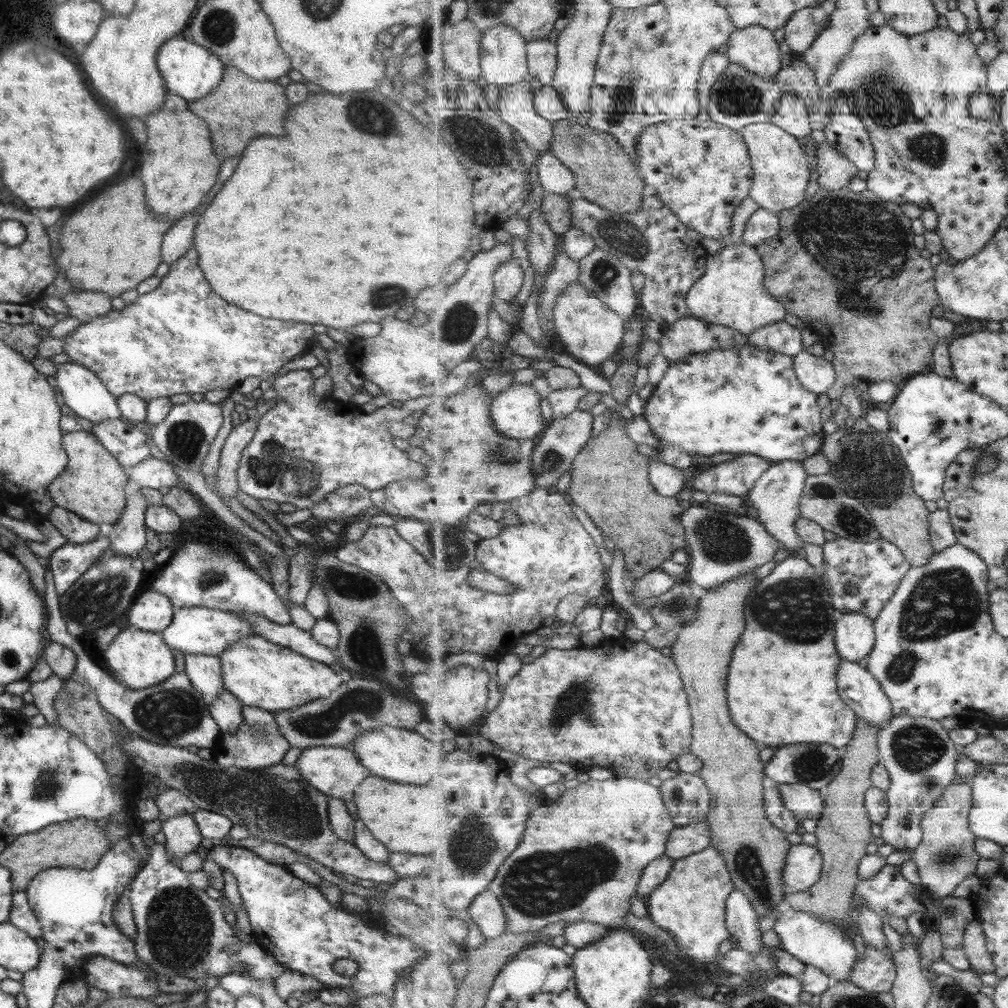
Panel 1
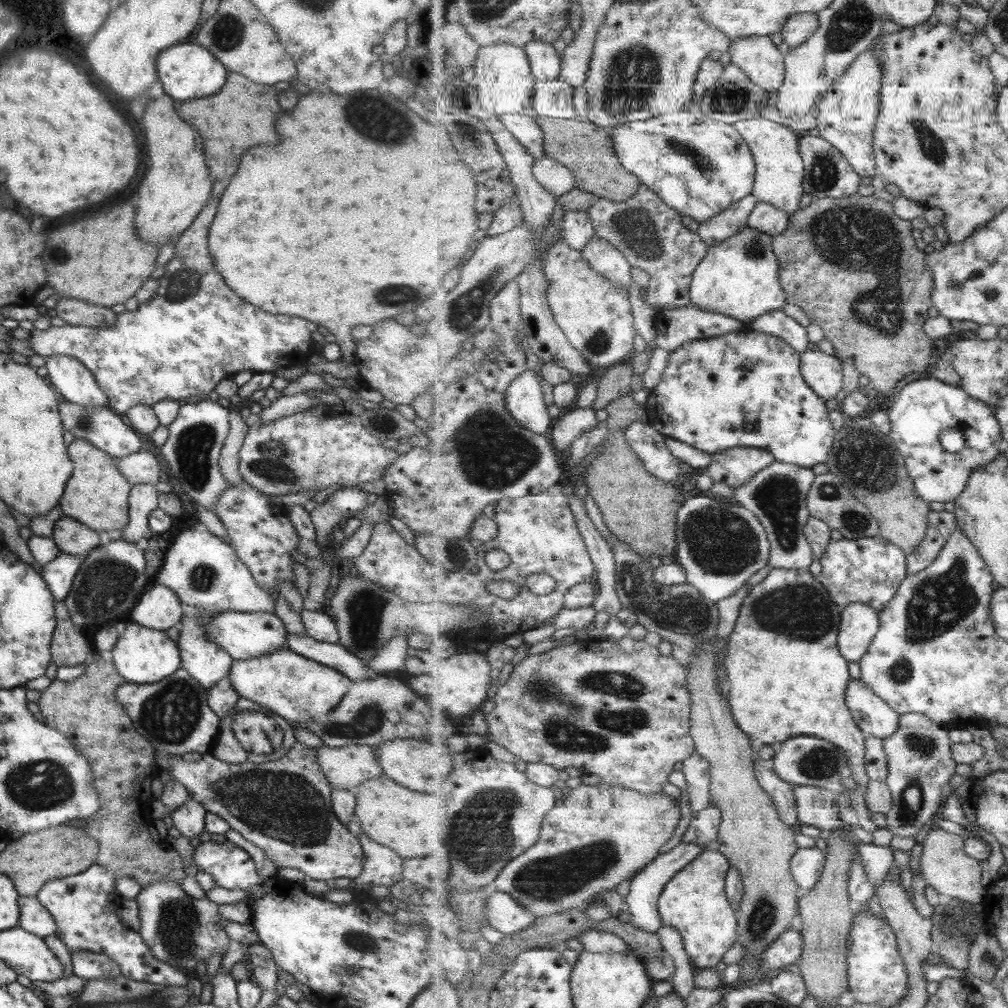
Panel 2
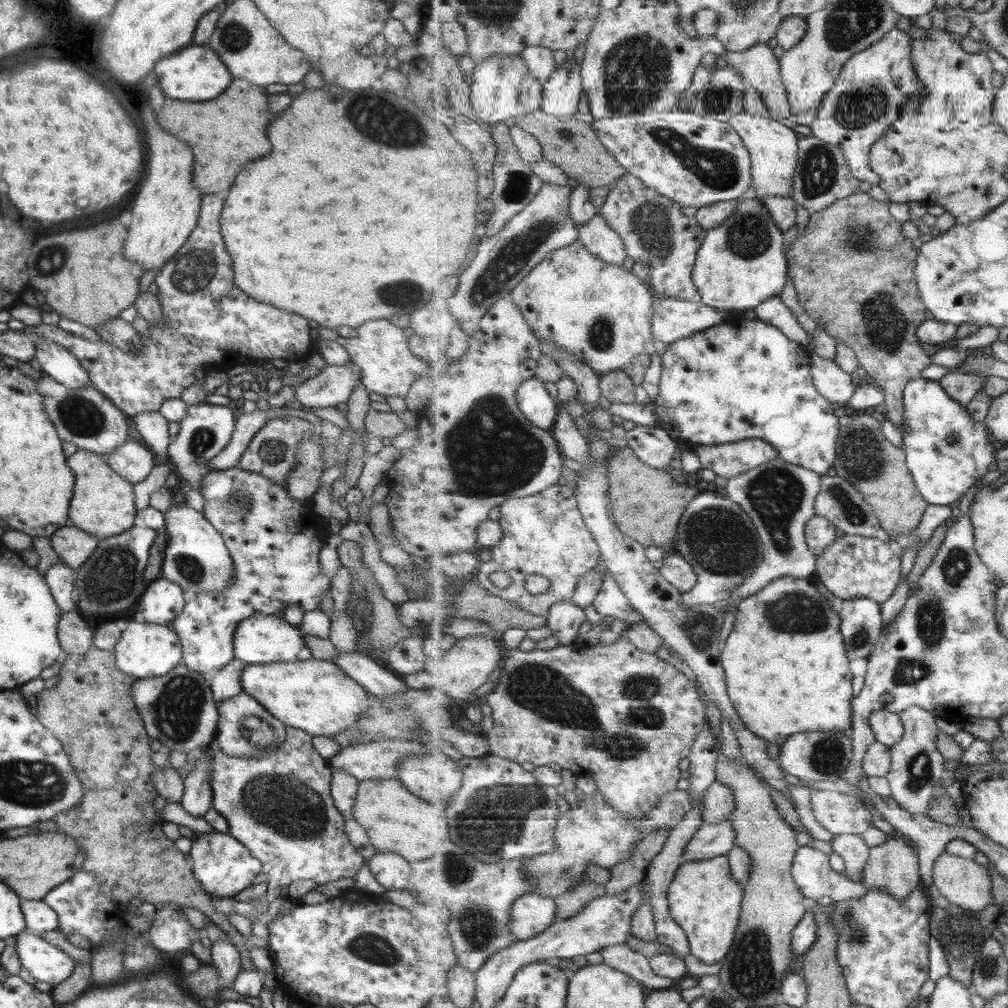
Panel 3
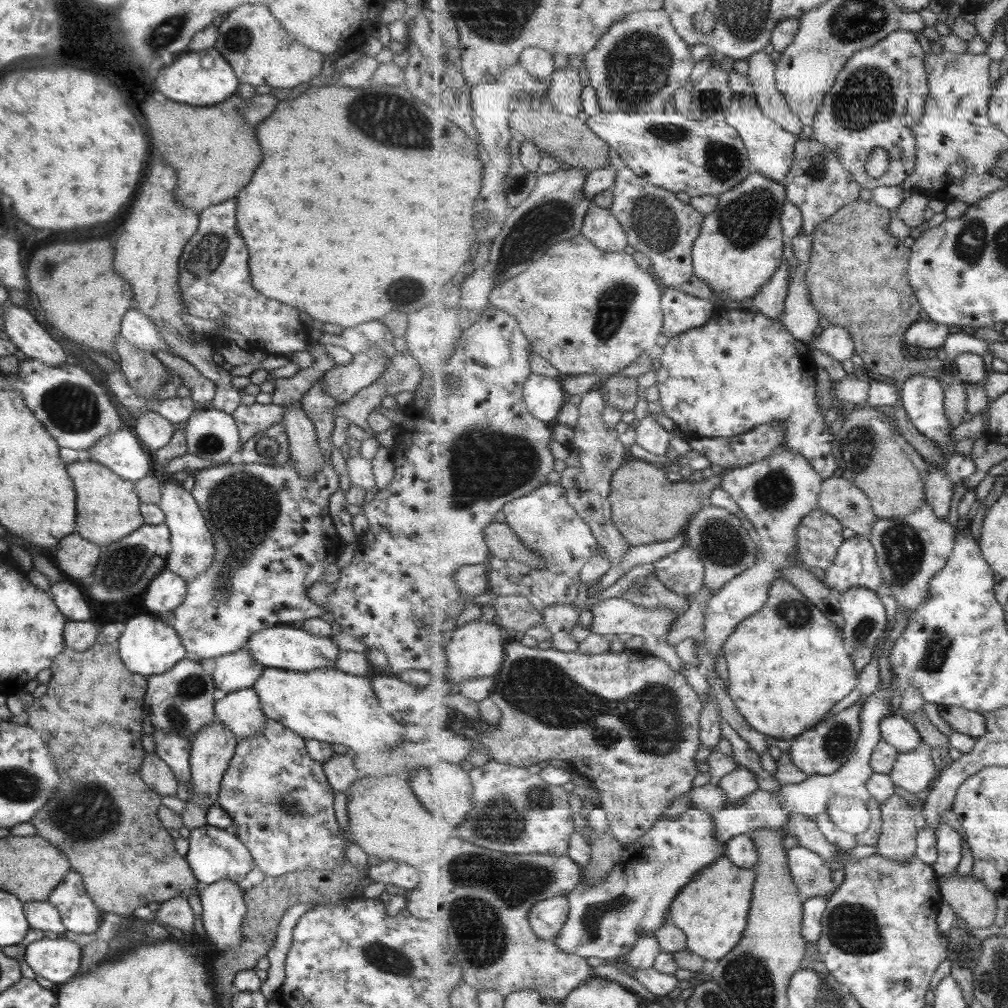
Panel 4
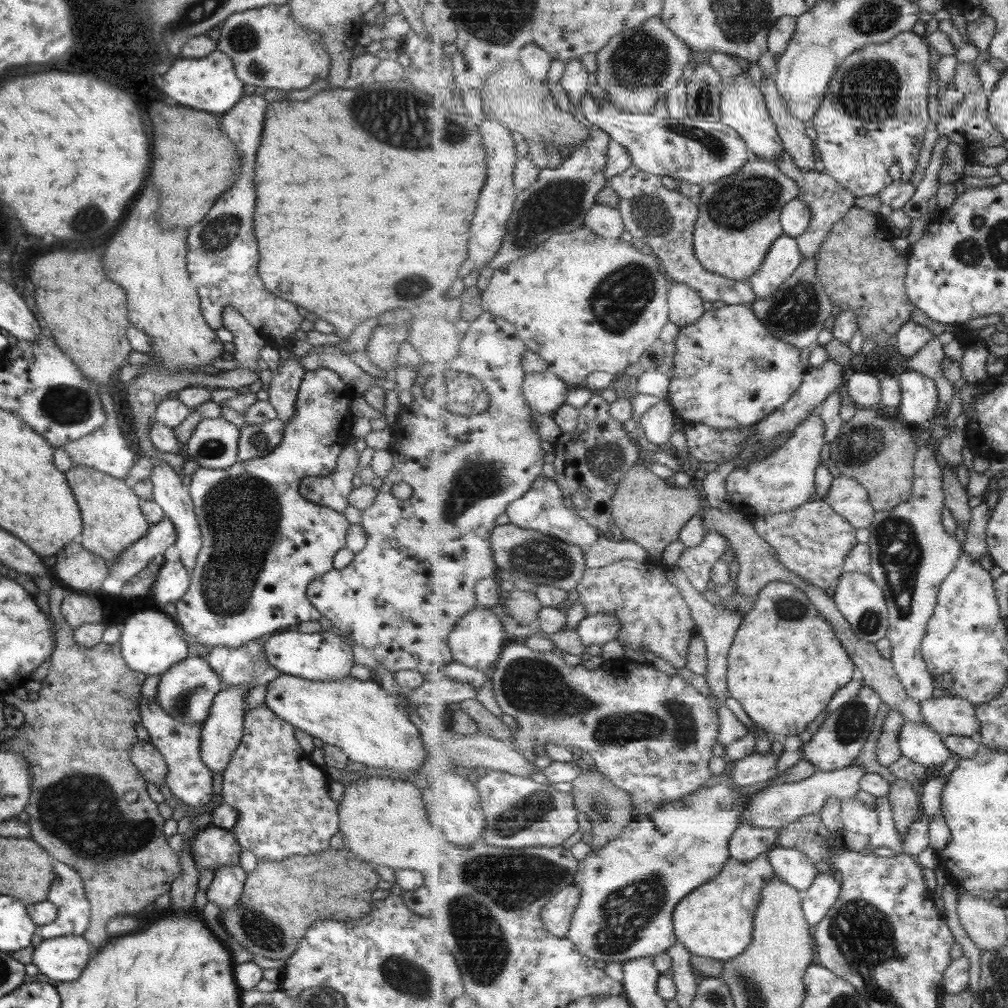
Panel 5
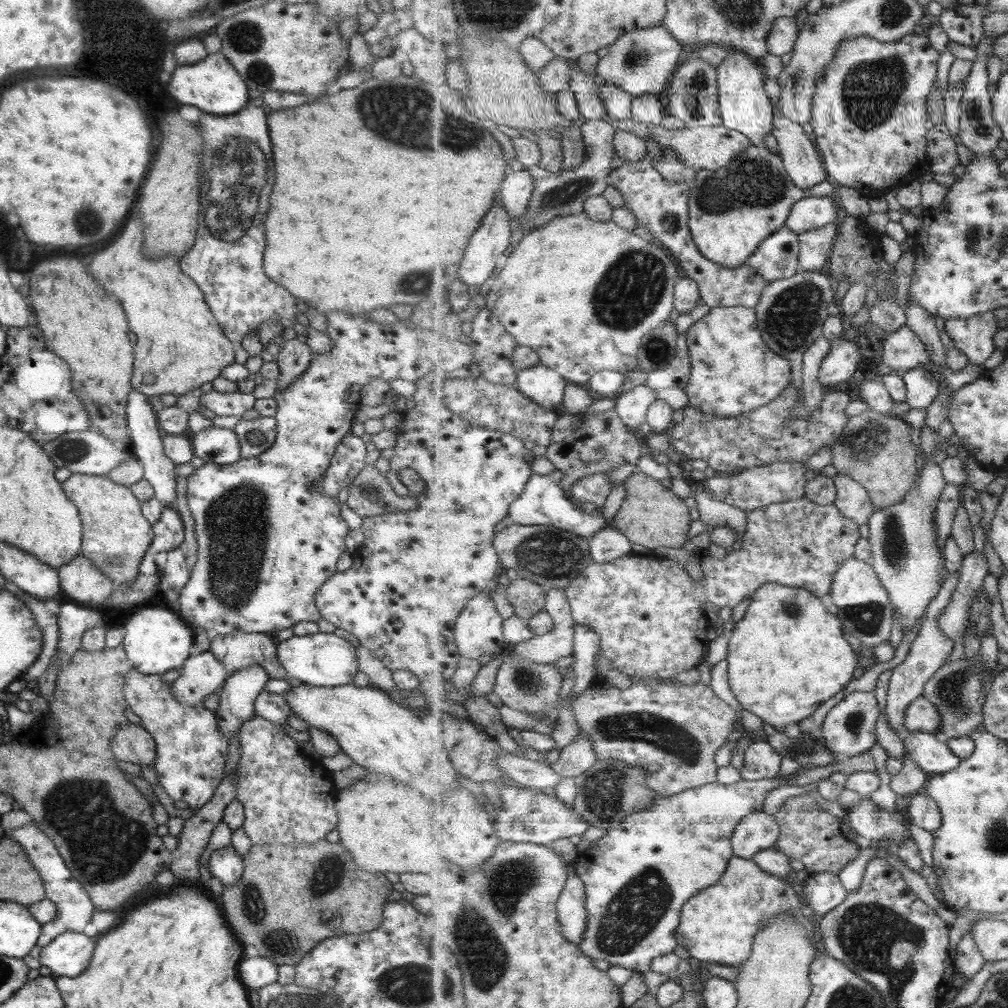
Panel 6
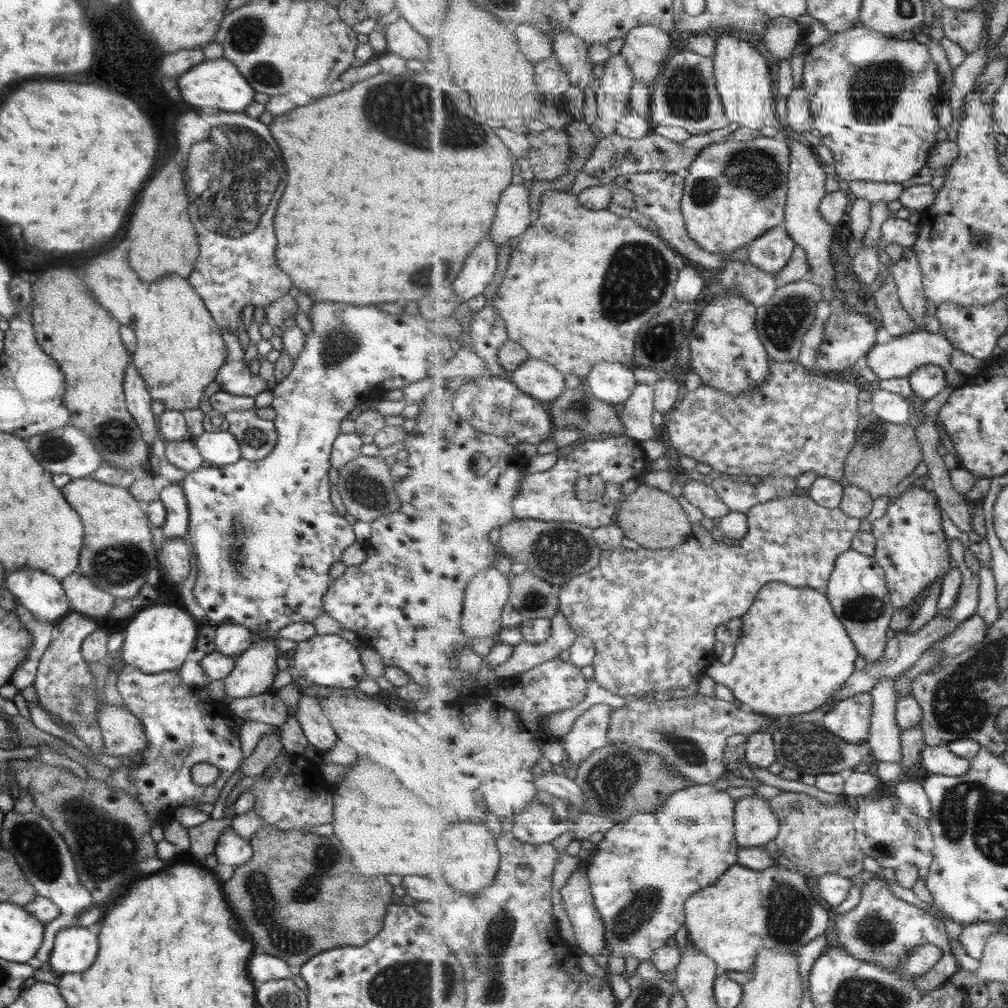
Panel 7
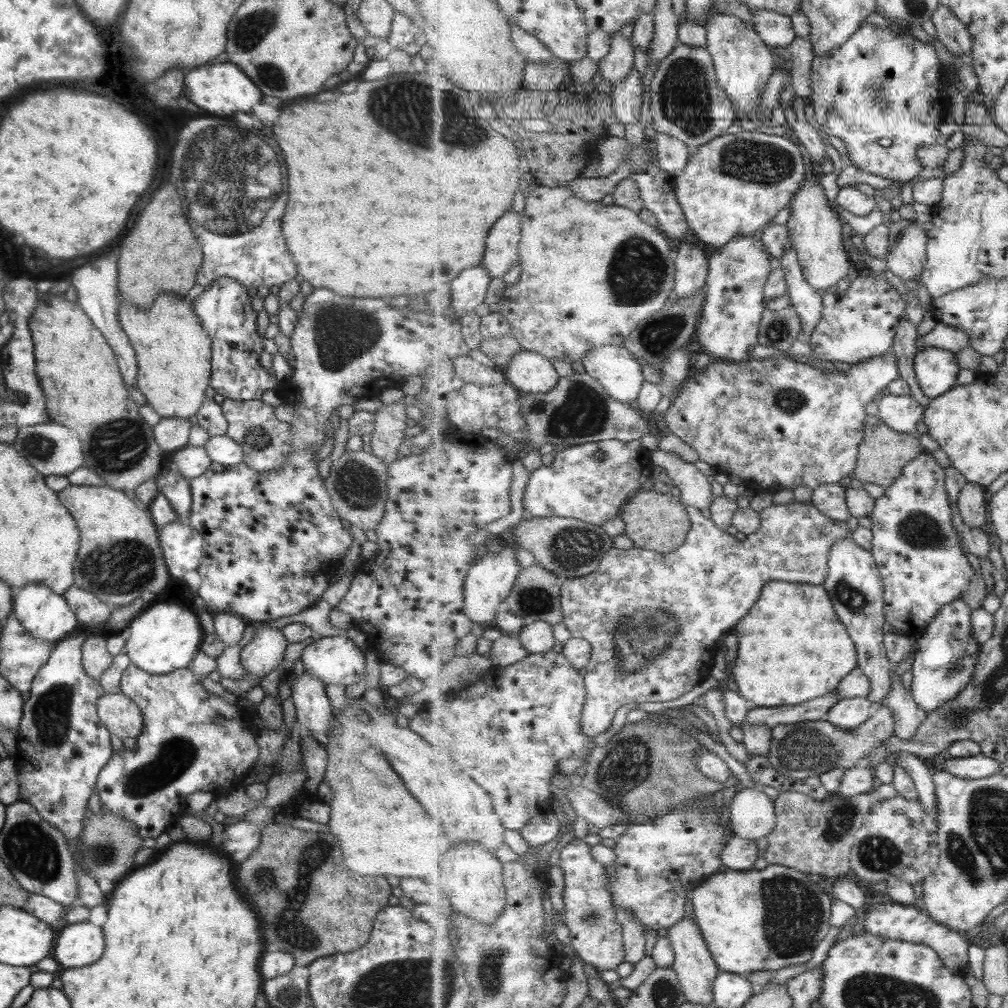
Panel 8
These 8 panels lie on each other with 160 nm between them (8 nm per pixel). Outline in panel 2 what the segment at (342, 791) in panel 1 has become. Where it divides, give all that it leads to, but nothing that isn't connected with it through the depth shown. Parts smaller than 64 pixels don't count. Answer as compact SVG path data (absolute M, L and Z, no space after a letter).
M350 744L342 747L321 745L315 751L316 765L333 790L354 791L365 779L383 775L374 756L374 747Z

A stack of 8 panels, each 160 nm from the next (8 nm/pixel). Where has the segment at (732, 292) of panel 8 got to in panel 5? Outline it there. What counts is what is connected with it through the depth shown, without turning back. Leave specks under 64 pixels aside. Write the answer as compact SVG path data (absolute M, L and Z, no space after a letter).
M719 304L714 305L697 321L695 324L683 327L679 330L676 341L674 342L676 351L674 354L674 367L670 376L670 385L668 392L668 401L674 408L676 416L683 421L683 424L707 424L717 430L727 430L738 428L738 426L751 426L765 417L769 417L777 409L781 409L790 401L790 398L801 388L802 382L806 378L807 368L803 368L800 348L790 342L785 342L781 337L773 334L766 324L755 314L752 307L743 306L742 304Z

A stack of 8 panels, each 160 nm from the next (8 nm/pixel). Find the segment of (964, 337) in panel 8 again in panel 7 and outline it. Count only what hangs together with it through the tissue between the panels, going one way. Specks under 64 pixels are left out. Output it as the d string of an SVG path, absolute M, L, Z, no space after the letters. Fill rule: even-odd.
M917 331L892 337L892 339L886 343L877 343L868 353L867 364L881 381L899 377L908 378L908 376L912 372L915 372L920 366L936 364L949 371L949 373L947 373L948 386L956 389L965 385L968 381L971 381L972 377L965 373L957 372L957 370L951 366L950 360L955 349L945 335L938 335L938 333L927 331ZM773 358L770 359L770 365L772 366L772 373L770 378L754 388L751 392L744 392L744 394L738 394L734 396L728 392L721 392L708 384L701 383L694 391L685 393L684 397L677 403L677 405L669 412L666 417L665 426L665 440L668 444L679 452L681 455L689 456L695 461L703 462L713 468L714 471L719 471L724 476L734 478L734 476L741 474L750 476L770 477L775 475L776 477L795 477L800 474L813 471L818 474L819 477L829 477L839 482L844 476L844 470L846 469L847 457L850 456L853 450L857 438L857 432L859 428L860 418L863 418L863 414L859 410L859 395L862 393L863 385L859 386L851 382L840 382L839 378L825 378L824 374L818 372L811 373L800 362L779 362Z

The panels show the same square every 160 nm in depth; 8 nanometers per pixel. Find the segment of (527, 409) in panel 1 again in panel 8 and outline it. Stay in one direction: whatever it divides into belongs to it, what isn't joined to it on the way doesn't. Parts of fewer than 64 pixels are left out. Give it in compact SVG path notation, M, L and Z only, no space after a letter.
M530 350L518 352L503 372L507 382L522 394L551 392L561 379L551 359Z

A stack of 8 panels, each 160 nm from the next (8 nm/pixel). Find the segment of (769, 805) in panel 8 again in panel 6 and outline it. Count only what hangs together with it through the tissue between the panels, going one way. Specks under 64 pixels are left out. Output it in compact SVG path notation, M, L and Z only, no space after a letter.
M754 812L743 818L732 838L734 853L752 859L758 852L776 846L781 827L772 814Z

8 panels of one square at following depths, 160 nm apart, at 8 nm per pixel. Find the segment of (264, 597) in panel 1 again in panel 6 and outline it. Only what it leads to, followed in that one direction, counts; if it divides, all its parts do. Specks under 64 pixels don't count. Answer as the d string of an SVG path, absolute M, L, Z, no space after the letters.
M136 390L128 392L125 409L126 433L130 440L129 452L142 466L142 478L145 479L154 492L155 499L162 507L174 507L175 501L175 465L162 451L162 432L156 421L156 413L151 409L148 397Z

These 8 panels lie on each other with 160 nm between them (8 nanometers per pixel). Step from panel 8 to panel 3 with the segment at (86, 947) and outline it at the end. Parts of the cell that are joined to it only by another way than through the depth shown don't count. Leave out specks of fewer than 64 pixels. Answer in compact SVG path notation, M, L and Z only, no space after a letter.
M21 931L14 936L17 967L25 968L36 982L59 985L75 970L74 962L39 935Z

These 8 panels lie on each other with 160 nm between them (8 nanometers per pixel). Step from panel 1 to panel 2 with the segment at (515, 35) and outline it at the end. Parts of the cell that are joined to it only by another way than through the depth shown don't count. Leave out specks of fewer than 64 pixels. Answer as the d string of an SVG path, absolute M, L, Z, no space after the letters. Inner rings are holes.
M494 44L482 48L478 53L476 66L469 73L478 90L480 105L491 114L527 114L532 112L532 103L537 80L532 74L530 58L524 48L513 44ZM531 106L531 109L529 108Z

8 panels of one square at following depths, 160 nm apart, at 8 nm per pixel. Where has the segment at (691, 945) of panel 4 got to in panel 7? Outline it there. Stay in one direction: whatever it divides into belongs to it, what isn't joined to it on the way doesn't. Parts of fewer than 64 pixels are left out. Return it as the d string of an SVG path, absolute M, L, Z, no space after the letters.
M739 863L734 864L730 869L727 869L727 872L723 874L715 884L709 885L706 889L698 890L698 892L692 894L691 898L686 902L686 921L684 924L687 930L688 941L692 942L692 944L697 948L700 948L700 950L702 950L707 956L710 956L717 963L718 968L722 972L745 972L754 970L755 959L757 958L758 952L764 948L785 949L798 955L800 948L807 946L811 940L819 938L821 934L825 934L827 928L832 926L834 910L825 905L813 886L813 880L804 874L801 874L797 868L787 869L781 865L774 864L765 870L751 870L751 867L746 867Z

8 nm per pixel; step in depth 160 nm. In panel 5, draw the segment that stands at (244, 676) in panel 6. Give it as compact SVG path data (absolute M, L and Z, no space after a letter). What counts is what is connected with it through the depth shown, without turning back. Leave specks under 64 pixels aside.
M224 686L213 697L207 718L201 723L199 733L199 750L202 764L213 775L223 773L227 763L230 761L231 754L240 743L243 734L242 724L247 708L243 697L246 696L251 686Z

